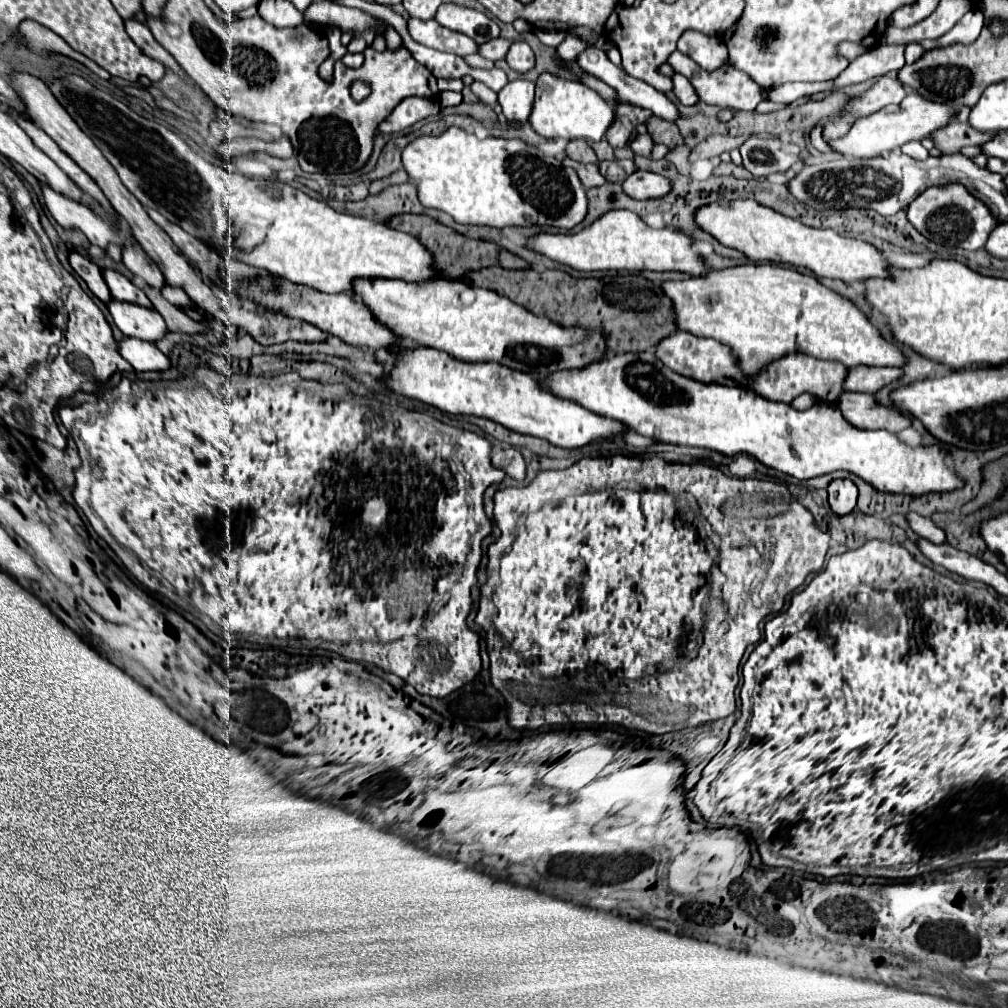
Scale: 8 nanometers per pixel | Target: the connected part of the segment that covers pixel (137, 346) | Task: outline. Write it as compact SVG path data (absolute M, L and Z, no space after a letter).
M127 337L119 343L119 353L133 365L135 371L167 371L171 361L153 343Z

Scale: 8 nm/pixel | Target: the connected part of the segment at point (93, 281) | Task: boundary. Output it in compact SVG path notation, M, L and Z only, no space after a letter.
M73 251L69 255L69 265L87 283L87 287L91 289L91 293L95 297L99 297L103 303L111 301L111 291L109 291L109 287L107 287L107 283L103 279L103 273L91 259L87 259L87 257L79 255L77 251Z

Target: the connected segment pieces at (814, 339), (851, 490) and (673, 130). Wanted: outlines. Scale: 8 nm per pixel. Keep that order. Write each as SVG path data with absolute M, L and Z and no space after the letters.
M737 265L727 269L707 269L705 275L683 279L683 281L663 281L661 291L673 299L673 313L677 329L685 329L697 337L711 337L727 345L737 359L737 365L745 375L757 375L773 359L781 355L801 351L817 359L839 361L845 367L855 365L885 365L899 367L903 365L903 355L897 343L881 339L879 331L867 321L867 317L849 301L837 295L835 291L823 287L815 277L803 275L791 267L781 265Z
M833 479L827 491L829 491L829 505L837 515L845 515L855 509L857 487L849 479Z
M651 115L645 121L645 127L647 127L647 133L653 137L653 143L663 143L669 149L675 149L677 145L683 145L681 133L679 133L675 123L669 123L669 121L663 121L663 119Z

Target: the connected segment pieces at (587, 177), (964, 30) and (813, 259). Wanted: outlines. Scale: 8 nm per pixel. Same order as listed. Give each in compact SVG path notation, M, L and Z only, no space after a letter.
M565 157L563 163L565 163L565 167L573 167L573 169L577 171L577 175L579 175L583 187L587 187L587 189L605 183L605 177L601 177L599 167L597 167L595 163L587 163L587 165L585 165L585 163L577 163L577 161L569 159L569 157Z
M973 7L947 35L941 35L941 39L937 39L937 41L925 41L923 47L925 47L925 51L931 51L931 49L939 49L939 47L957 45L957 43L969 45L979 37L981 29L983 29L983 13Z
M721 199L709 205L701 205L695 211L695 223L721 245L745 253L751 261L775 261L791 267L805 267L819 277L833 277L843 281L887 277L889 263L873 245L853 237L843 237L833 229L807 227L765 205L759 205L753 199Z

